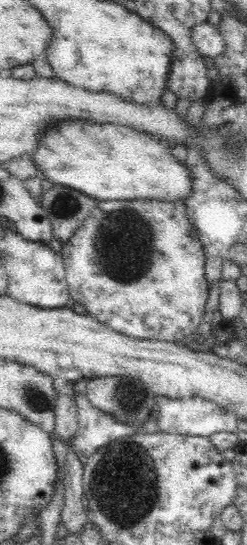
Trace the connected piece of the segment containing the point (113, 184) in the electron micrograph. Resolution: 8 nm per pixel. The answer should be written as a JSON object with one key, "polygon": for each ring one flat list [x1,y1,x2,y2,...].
{"polygon":[[64,122,64,124,54,125,54,128,48,128,48,130,46,130,46,134,42,136,40,146,38,146,38,150,34,152,34,162,36,162,36,166,38,166,38,171,42,173,42,177,50,179,54,185,66,186,70,189,78,190,82,192,82,194,95,198,97,201,158,200,168,202,185,202,185,200,190,196,192,189,194,189,190,171,188,171,188,168,183,163,180,163,172,156,172,154,170,154,170,148,166,144,155,140,155,138,146,136,144,133,135,132,134,130,131,130,129,126,116,126,116,124,94,124,94,122]]}

